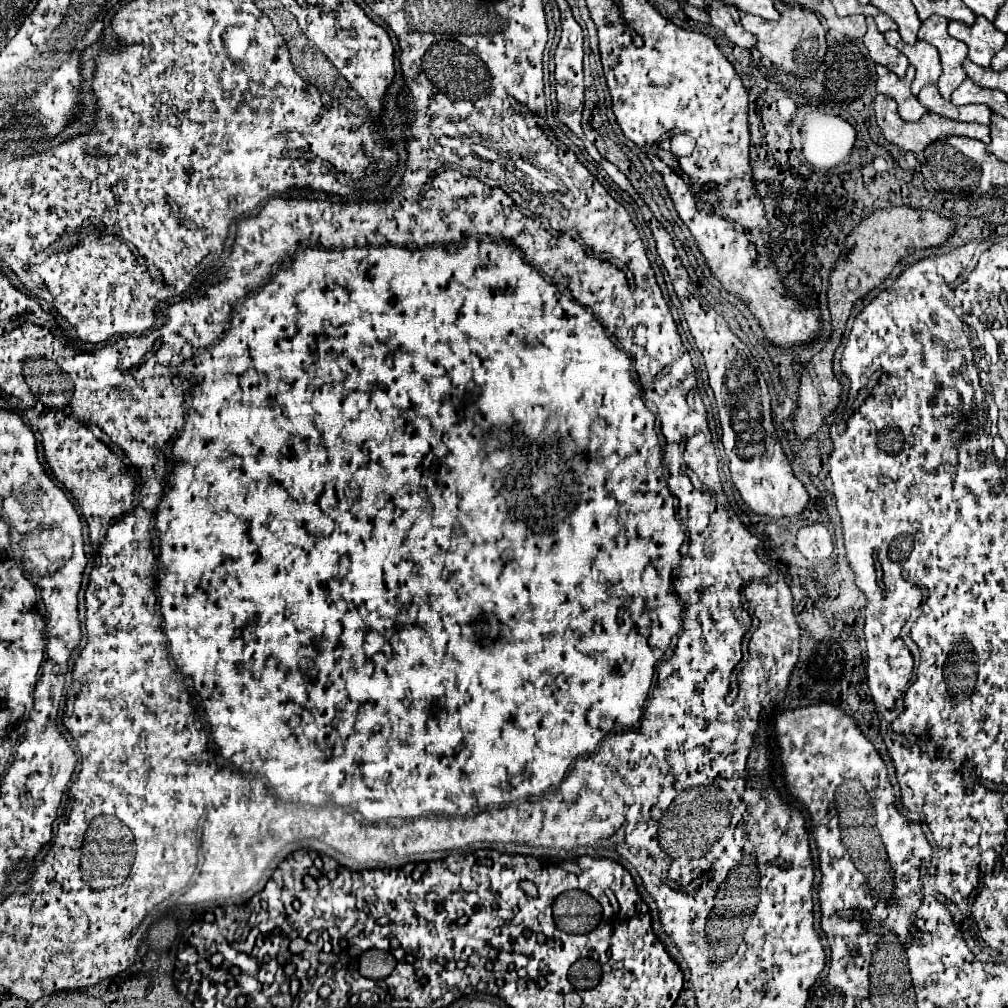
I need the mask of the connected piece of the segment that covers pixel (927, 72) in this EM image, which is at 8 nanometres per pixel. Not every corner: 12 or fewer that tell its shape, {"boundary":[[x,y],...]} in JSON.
{"boundary":[[898,32],[886,42],[898,48],[916,68],[912,94],[936,84],[942,66],[938,50],[928,42],[908,46]]}

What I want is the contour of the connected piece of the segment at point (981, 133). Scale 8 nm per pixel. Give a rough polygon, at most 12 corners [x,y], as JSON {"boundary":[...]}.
{"boundary":[[876,96],[874,112],[884,138],[918,154],[930,142],[968,136],[990,142],[990,128],[962,124],[932,112],[906,122],[888,96]]}

